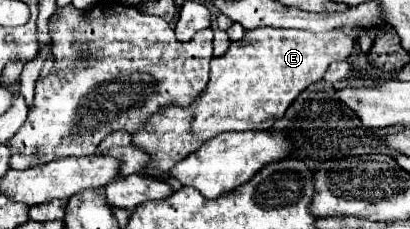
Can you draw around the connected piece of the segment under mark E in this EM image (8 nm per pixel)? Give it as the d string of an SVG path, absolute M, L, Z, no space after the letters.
M260 27L254 29L254 43L252 41L232 41L230 49L222 57L214 57L210 63L210 81L208 87L204 89L198 99L190 107L164 107L158 113L152 115L138 131L138 135L132 137L132 143L146 149L150 153L152 161L150 165L142 171L146 175L162 175L162 171L170 171L178 161L188 157L192 151L200 149L206 141L212 137L224 133L224 131L266 131L272 127L272 121L280 119L288 105L312 83L320 81L332 61L346 61L358 37L362 33L372 33L368 29L354 29L350 33L342 29L326 31L326 33L312 33L304 29L272 29L272 27Z

